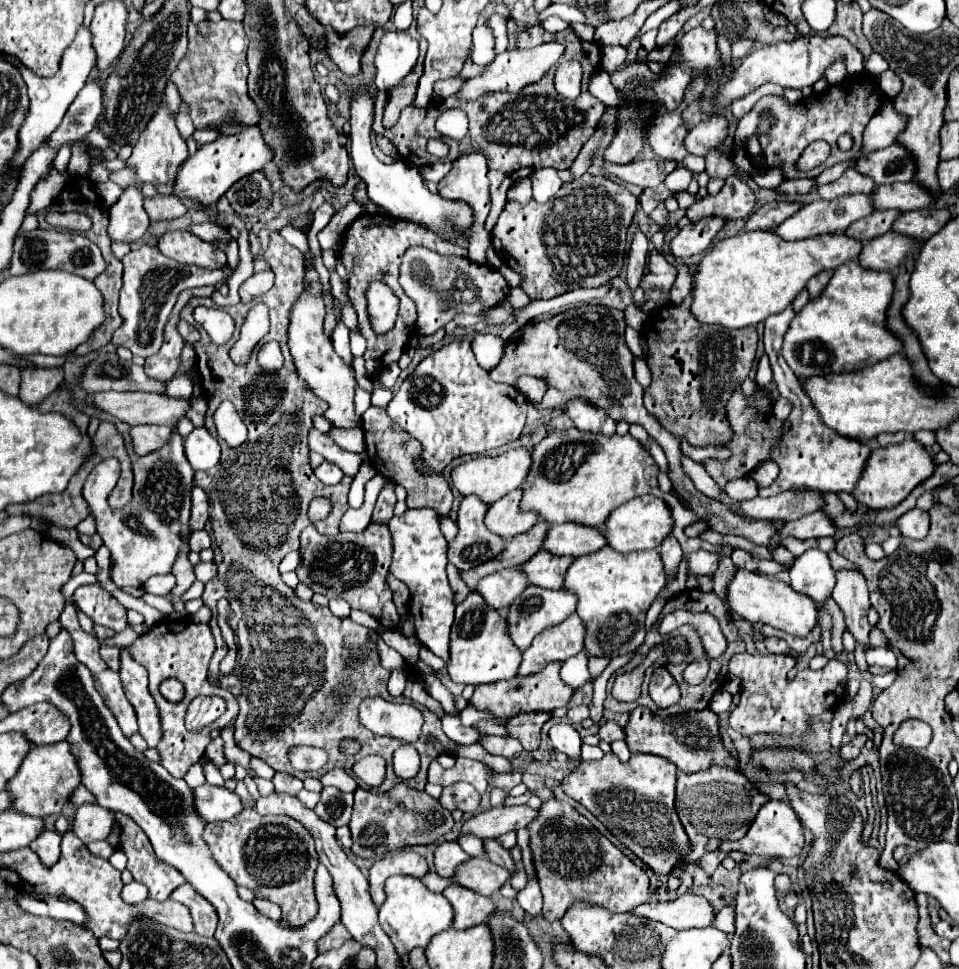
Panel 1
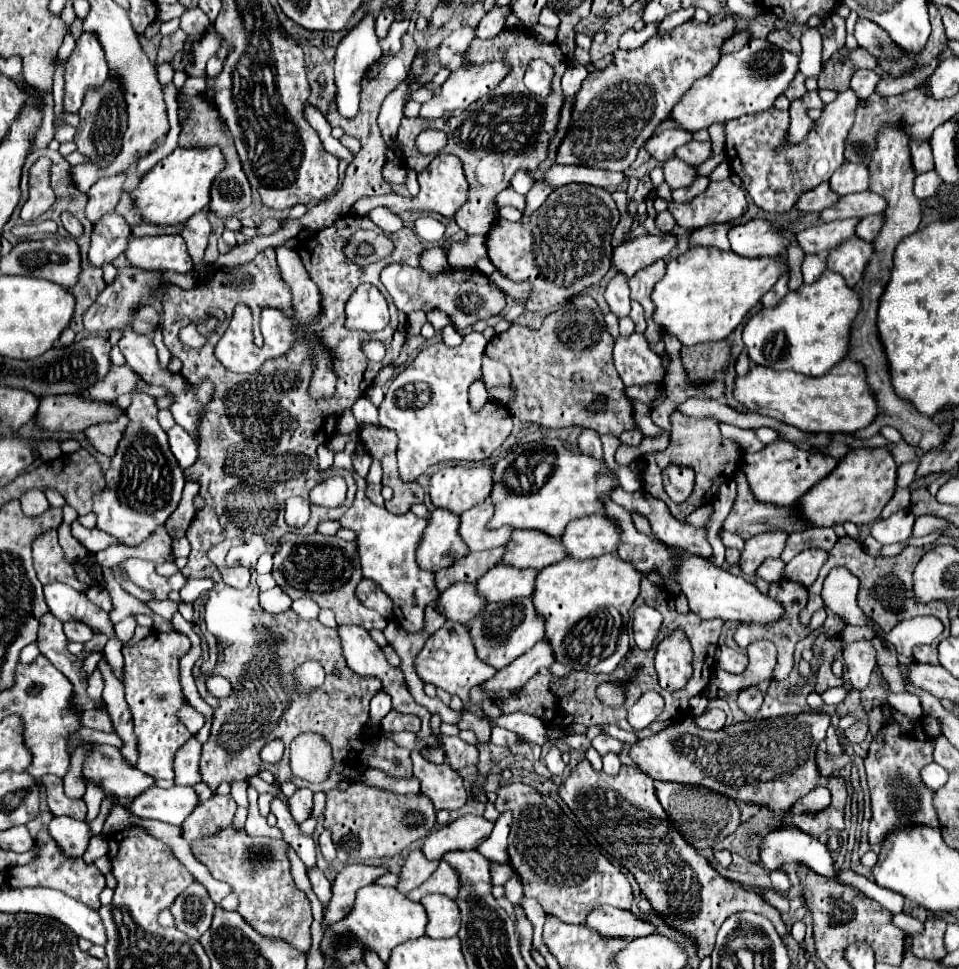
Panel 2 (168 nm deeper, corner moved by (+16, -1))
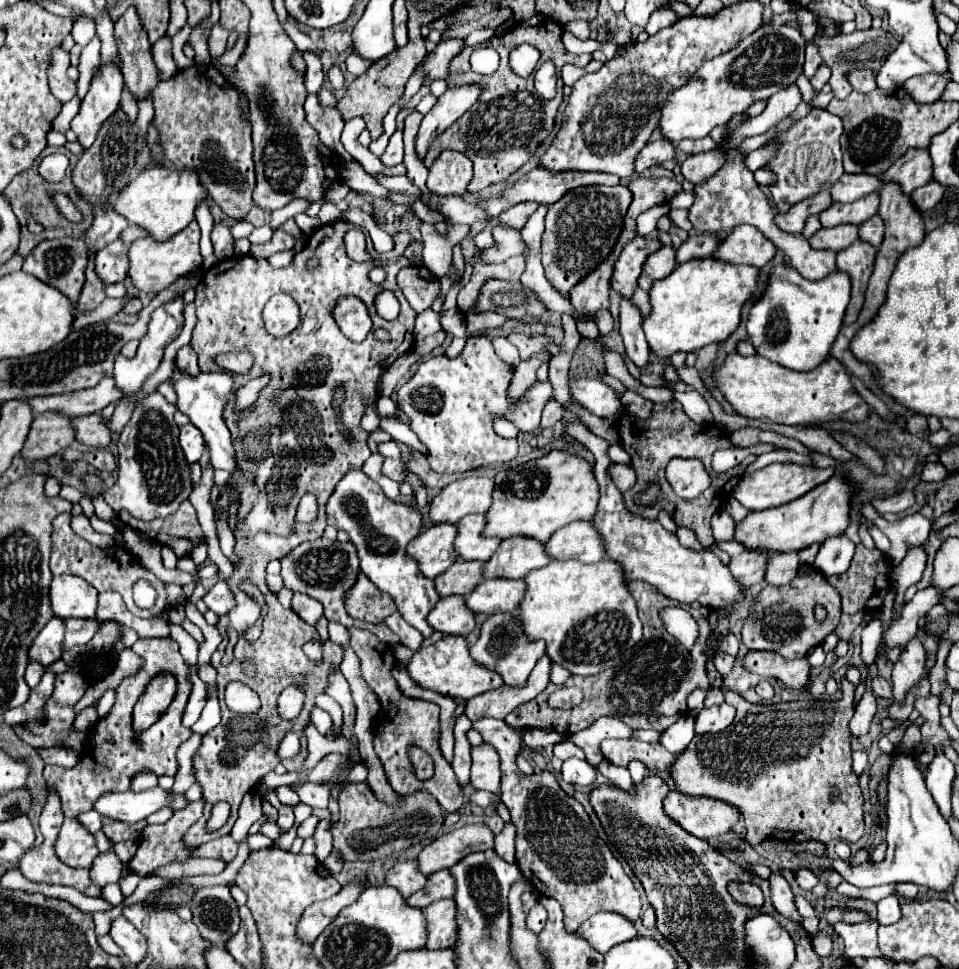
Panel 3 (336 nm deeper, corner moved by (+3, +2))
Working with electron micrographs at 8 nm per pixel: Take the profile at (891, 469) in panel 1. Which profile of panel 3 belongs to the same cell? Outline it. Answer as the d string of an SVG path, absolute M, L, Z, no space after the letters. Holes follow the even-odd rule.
M833 476L825 486L817 486L805 494L805 498L797 498L797 502L789 502L785 506L777 506L777 510L761 510L757 514L749 514L741 522L735 524L735 542L739 542L749 552L759 554L779 554L779 552L799 552L815 542L825 542L831 536L845 532L849 526L849 498L853 486L841 476Z

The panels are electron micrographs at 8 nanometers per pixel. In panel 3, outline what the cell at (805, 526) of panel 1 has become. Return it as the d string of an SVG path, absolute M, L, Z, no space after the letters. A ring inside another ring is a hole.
M741 552L737 556L731 556L731 562L727 564L727 568L731 570L733 578L743 586L743 588L751 588L753 584L763 582L763 572L765 572L765 558L757 558L757 554L749 554L749 552Z

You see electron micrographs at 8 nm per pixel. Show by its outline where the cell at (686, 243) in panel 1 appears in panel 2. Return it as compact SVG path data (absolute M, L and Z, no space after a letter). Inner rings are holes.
M656 233L642 235L630 241L624 241L614 249L612 263L620 273L632 277L636 271L652 265L658 259L668 257L668 253L678 245L678 237L674 233Z

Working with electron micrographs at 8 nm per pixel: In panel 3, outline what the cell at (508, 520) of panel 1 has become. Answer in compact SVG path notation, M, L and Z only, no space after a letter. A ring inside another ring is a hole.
M469 514L457 522L457 538L453 542L455 552L461 560L471 562L471 560L483 560L497 550L499 542L497 538L485 538L481 536L481 530L485 526L485 516L483 514Z

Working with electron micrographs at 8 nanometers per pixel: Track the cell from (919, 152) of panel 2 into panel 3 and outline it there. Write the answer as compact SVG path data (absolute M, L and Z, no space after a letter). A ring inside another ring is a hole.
M909 150L901 162L893 162L893 166L879 178L881 182L895 182L905 196L909 196L915 188L925 186L931 180L929 174L929 152L927 150Z

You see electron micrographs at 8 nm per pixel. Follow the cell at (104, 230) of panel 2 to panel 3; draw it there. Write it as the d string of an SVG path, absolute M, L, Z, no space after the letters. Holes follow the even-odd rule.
M121 240L111 242L103 250L97 252L95 256L95 272L99 280L107 284L117 284L127 278L127 268L129 268L129 258L127 258L127 246Z

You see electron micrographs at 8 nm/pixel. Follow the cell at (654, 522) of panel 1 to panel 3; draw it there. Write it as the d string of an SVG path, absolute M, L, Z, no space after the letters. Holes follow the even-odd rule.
M573 522L553 534L545 544L545 552L553 560L577 560L591 564L601 560L601 536L593 534L589 522Z

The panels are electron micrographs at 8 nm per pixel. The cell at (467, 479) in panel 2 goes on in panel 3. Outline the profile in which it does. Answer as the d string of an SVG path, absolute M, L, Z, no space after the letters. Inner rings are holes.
M469 476L451 482L429 504L431 524L457 524L467 514L485 514L491 506L493 482L489 478Z

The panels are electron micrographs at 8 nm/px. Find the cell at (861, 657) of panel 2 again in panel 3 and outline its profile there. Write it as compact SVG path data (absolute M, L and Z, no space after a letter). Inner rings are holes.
M877 676L877 678L873 678L873 680L871 680L871 688L873 688L873 692L875 692L877 696L881 696L881 698L887 698L887 700L891 700L891 698L893 698L891 684L889 684L887 680L883 680L881 676Z

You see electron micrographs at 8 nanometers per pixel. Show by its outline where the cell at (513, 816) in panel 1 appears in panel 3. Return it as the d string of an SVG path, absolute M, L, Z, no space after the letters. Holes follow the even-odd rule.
M469 824L427 844L417 856L417 870L423 876L431 876L439 870L451 868L471 852L483 852L489 848L493 848L493 832L483 824Z

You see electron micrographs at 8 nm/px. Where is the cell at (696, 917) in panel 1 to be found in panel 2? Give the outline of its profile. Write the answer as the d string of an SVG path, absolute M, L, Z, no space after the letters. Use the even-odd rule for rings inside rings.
M600 907L594 909L588 919L586 925L596 929L600 935L604 937L628 937L628 939L636 939L636 937L646 937L650 933L656 931L656 927L634 915L632 911L626 909L616 909L616 907Z

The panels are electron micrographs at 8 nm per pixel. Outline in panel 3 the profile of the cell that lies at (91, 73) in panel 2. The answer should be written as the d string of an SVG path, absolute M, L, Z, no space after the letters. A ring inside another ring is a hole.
M111 64L101 66L101 78L93 78L85 100L81 102L81 110L71 122L71 130L77 134L77 142L83 146L83 150L95 142L101 124L117 112L121 90L121 72Z

